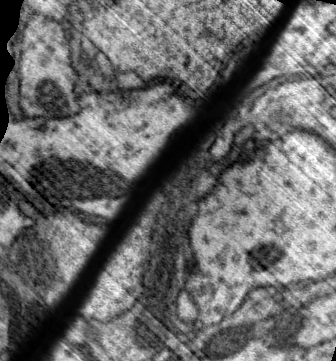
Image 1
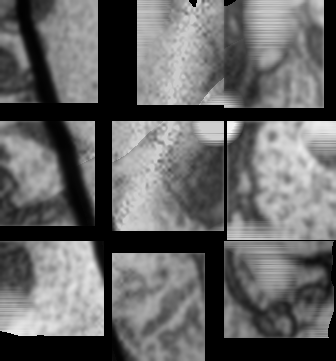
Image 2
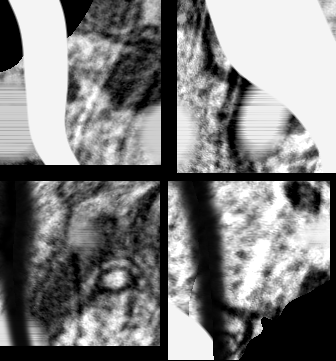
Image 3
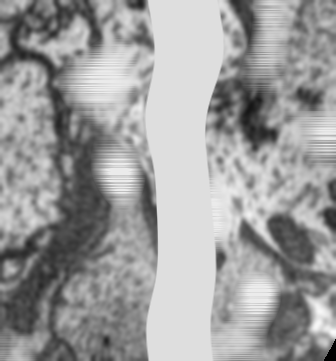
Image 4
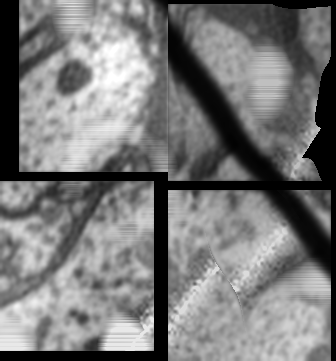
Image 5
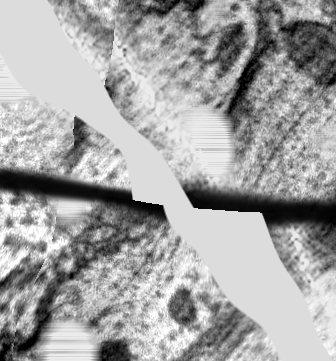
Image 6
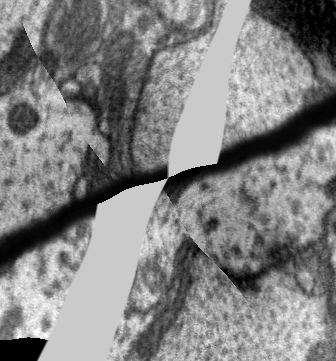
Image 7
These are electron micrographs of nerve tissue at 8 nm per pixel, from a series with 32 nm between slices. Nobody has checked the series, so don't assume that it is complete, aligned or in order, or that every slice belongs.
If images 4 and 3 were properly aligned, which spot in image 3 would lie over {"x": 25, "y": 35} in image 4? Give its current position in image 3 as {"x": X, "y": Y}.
{"x": 238, "y": 331}

